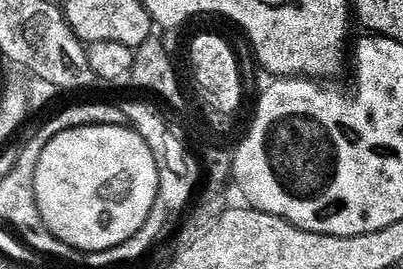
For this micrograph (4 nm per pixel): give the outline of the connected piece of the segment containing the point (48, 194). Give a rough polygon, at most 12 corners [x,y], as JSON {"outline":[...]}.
{"outline":[[128,124],[40,146],[31,195],[48,236],[125,245],[159,167]]}

